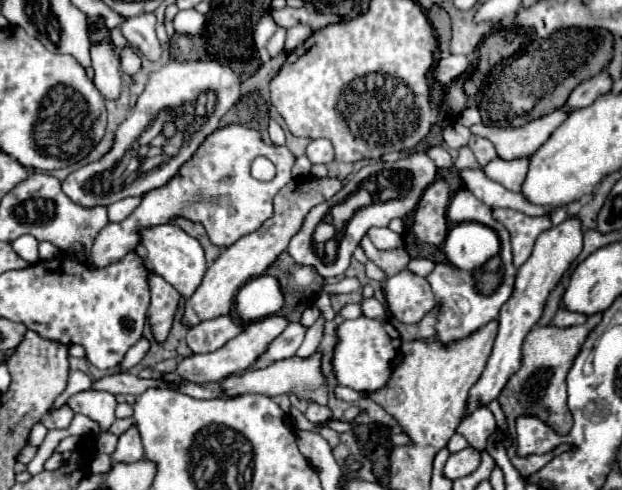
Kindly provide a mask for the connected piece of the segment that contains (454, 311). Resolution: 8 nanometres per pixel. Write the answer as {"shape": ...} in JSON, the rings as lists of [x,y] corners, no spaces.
{"shape":[[[505,241],[505,247],[501,247],[499,251],[499,257],[501,257],[501,263],[503,263],[503,285],[499,287],[499,291],[495,295],[481,295],[473,289],[473,283],[463,279],[463,275],[429,275],[427,281],[435,293],[435,303],[439,305],[439,311],[435,315],[435,323],[433,323],[433,329],[435,329],[435,335],[431,339],[421,339],[423,343],[429,343],[429,341],[437,341],[445,347],[449,347],[451,343],[457,343],[465,337],[469,337],[471,333],[475,333],[477,329],[481,329],[483,325],[487,325],[489,321],[497,319],[499,315],[499,309],[503,307],[503,303],[511,297],[511,291],[513,291],[513,281],[515,281],[515,275],[517,275],[517,269],[513,267],[513,261],[511,261],[511,251],[509,251],[509,245]]]}

